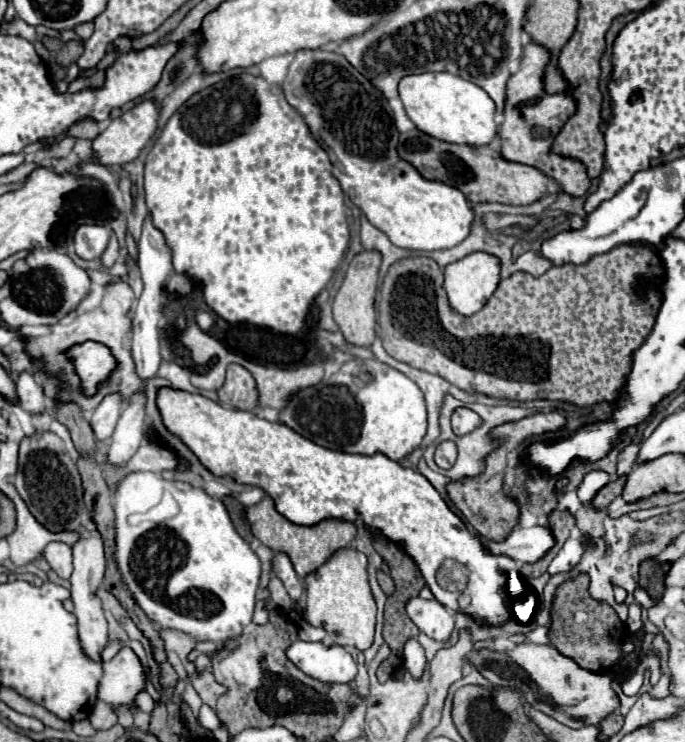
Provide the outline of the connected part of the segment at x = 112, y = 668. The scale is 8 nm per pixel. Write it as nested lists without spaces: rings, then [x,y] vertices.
[[[129,646],[121,648],[121,652],[113,660],[103,662],[103,678],[99,682],[99,700],[107,702],[113,708],[121,706],[121,704],[131,704],[135,694],[145,688],[145,684],[143,684],[145,672],[147,672],[147,668],[139,664],[139,658],[135,656],[135,652]]]

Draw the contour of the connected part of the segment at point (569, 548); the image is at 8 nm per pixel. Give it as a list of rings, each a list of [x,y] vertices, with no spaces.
[[[569,536],[563,544],[563,548],[557,552],[557,556],[549,564],[549,574],[559,574],[559,572],[569,572],[571,568],[577,566],[577,562],[583,556],[583,542],[577,536]]]

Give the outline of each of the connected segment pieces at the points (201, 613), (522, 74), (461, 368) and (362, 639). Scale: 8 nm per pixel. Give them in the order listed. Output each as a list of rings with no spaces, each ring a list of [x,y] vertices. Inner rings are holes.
[[[131,472],[125,478],[121,478],[121,482],[115,488],[115,560],[119,566],[119,572],[123,576],[123,582],[127,584],[127,588],[131,590],[135,602],[141,606],[141,610],[153,620],[157,622],[161,628],[169,628],[169,630],[179,630],[189,634],[191,638],[195,638],[197,642],[201,640],[209,640],[209,642],[225,642],[231,638],[237,638],[245,626],[251,624],[253,618],[253,608],[255,608],[255,594],[259,588],[259,578],[261,578],[261,562],[257,558],[257,554],[251,550],[251,546],[237,534],[225,506],[221,500],[211,498],[209,494],[205,494],[205,490],[195,488],[187,482],[177,482],[177,480],[165,480],[165,478],[157,478],[157,474],[153,472]],[[165,496],[173,498],[173,504],[177,506],[175,514],[167,514],[165,510]]]
[[[525,44],[523,46],[523,62],[517,74],[513,74],[507,82],[507,102],[505,102],[505,122],[499,126],[501,136],[501,154],[511,162],[521,162],[539,168],[555,182],[563,186],[567,194],[583,196],[591,188],[591,178],[587,176],[587,168],[583,162],[567,156],[559,156],[551,150],[553,138],[561,132],[563,124],[577,112],[575,98],[569,92],[547,94],[543,76],[547,64],[551,60],[551,52],[541,44]]]
[[[623,244],[613,248],[607,254],[599,254],[593,256],[587,264],[583,266],[553,266],[551,270],[547,270],[543,276],[533,278],[527,272],[515,272],[509,278],[501,280],[495,294],[489,298],[489,302],[483,306],[481,312],[477,312],[471,318],[459,316],[453,312],[453,308],[447,302],[447,294],[443,290],[443,270],[435,264],[435,260],[425,258],[425,256],[413,256],[413,258],[405,258],[395,262],[381,286],[381,300],[379,300],[379,328],[381,328],[381,338],[383,338],[383,346],[387,350],[387,354],[391,354],[395,360],[401,360],[413,368],[425,370],[429,374],[437,374],[441,378],[445,378],[447,382],[455,384],[457,388],[461,388],[463,392],[477,392],[477,394],[485,394],[485,396],[493,396],[493,398],[507,398],[507,400],[519,400],[519,402],[527,402],[527,400],[557,400],[557,402],[565,402],[565,404],[573,404],[577,408],[591,408],[593,404],[599,402],[615,402],[621,396],[623,390],[623,380],[627,376],[627,372],[631,372],[631,356],[633,352],[643,344],[643,340],[651,334],[651,328],[655,324],[655,316],[659,312],[661,306],[661,292],[659,292],[659,284],[661,284],[661,276],[663,276],[665,268],[661,264],[661,258],[655,254],[655,250],[651,246],[637,246],[637,244]],[[639,278],[643,282],[647,282],[647,292],[639,294],[635,292],[635,288],[639,286]]]
[[[339,548],[323,566],[305,576],[307,608],[305,618],[311,626],[325,628],[331,642],[365,650],[375,634],[375,600],[367,582],[367,558],[363,552]]]

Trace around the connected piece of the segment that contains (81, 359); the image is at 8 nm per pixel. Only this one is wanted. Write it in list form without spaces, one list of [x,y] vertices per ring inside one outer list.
[[[85,342],[85,344],[73,346],[67,354],[75,360],[77,374],[87,394],[95,394],[99,382],[107,380],[109,372],[115,368],[113,354],[109,352],[107,346],[99,342]]]

